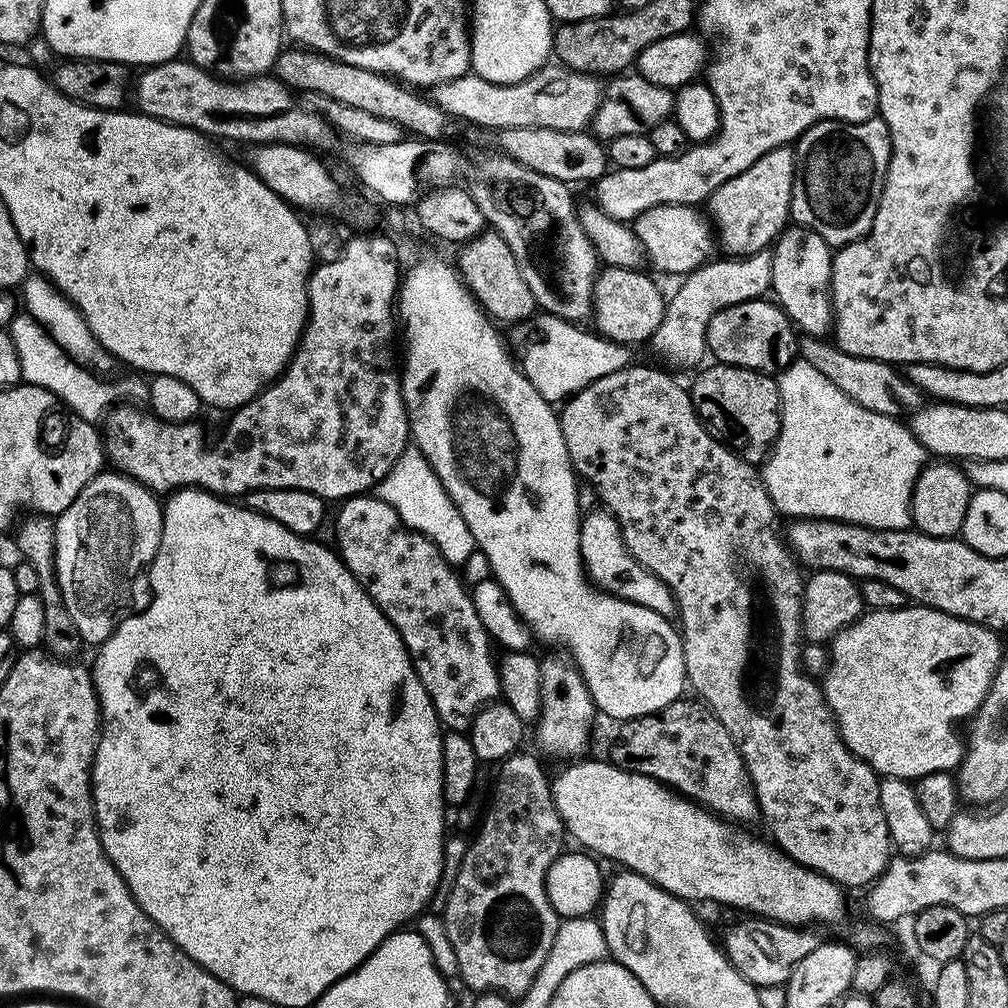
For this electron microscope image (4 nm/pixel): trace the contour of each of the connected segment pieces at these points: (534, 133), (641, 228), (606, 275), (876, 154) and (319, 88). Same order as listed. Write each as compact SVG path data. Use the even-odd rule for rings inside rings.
M505 128L499 133L504 155L516 160L522 166L546 174L555 180L563 180L569 186L577 186L583 180L595 182L609 171L610 161L605 148L591 131L571 132L570 130L550 130L549 128Z
M690 204L654 206L636 217L634 229L638 242L644 248L647 263L652 263L660 272L687 274L713 259L714 228L709 217L699 207Z
M605 267L596 277L594 294L592 295L592 316L596 320L595 331L616 344L637 346L643 342L651 341L652 336L658 330L658 326L664 317L666 303L665 293L660 293L660 288L647 276L646 271L634 268Z
M879 118L845 124L843 120L823 120L810 126L795 141L796 173L792 179L791 219L799 227L814 230L814 234L833 246L860 240L870 230L878 210L884 182L888 178L888 163L892 157L892 139L886 122Z
M288 47L278 54L274 75L297 93L317 92L317 97L336 100L340 104L357 108L371 116L381 116L398 123L405 133L416 138L438 140L445 135L443 132L448 128L450 117L427 95L419 96L416 93L419 91L405 86L382 72L366 70L362 66L350 66L341 60L324 56L320 52L313 52L311 48Z

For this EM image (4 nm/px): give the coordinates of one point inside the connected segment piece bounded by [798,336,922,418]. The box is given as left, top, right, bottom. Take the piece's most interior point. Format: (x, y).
(877, 386)

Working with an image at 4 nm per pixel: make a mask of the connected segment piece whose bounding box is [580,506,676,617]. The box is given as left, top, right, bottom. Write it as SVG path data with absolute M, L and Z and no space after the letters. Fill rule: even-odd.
M596 506L593 512L583 513L580 522L580 553L587 575L595 587L610 596L616 596L619 600L629 600L638 606L646 606L663 616L673 615L676 599L672 596L672 591L650 570L636 563L622 538L619 522L612 517L607 508Z

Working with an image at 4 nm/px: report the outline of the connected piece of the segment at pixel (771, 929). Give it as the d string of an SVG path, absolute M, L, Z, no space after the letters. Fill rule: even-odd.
M740 918L737 924L732 924L724 932L722 947L728 955L730 963L739 970L742 978L763 990L787 985L790 974L794 974L794 966L806 958L822 943L821 937L812 933L808 926L793 926L778 924L774 920L763 918Z

